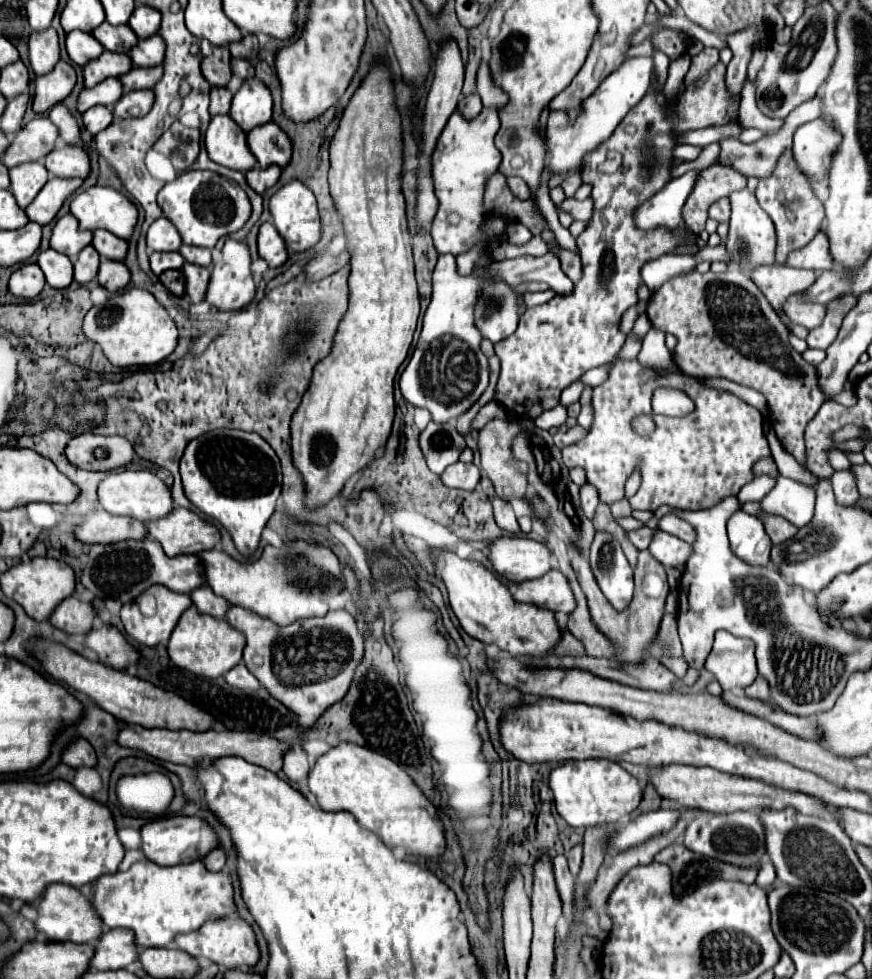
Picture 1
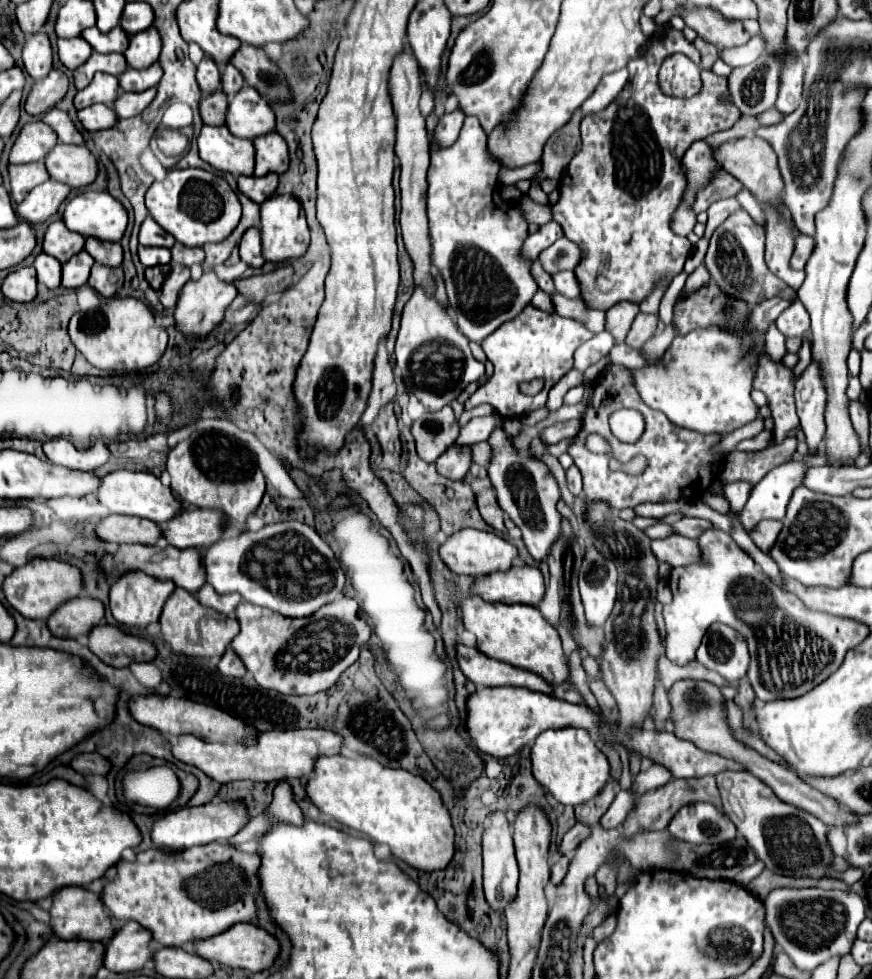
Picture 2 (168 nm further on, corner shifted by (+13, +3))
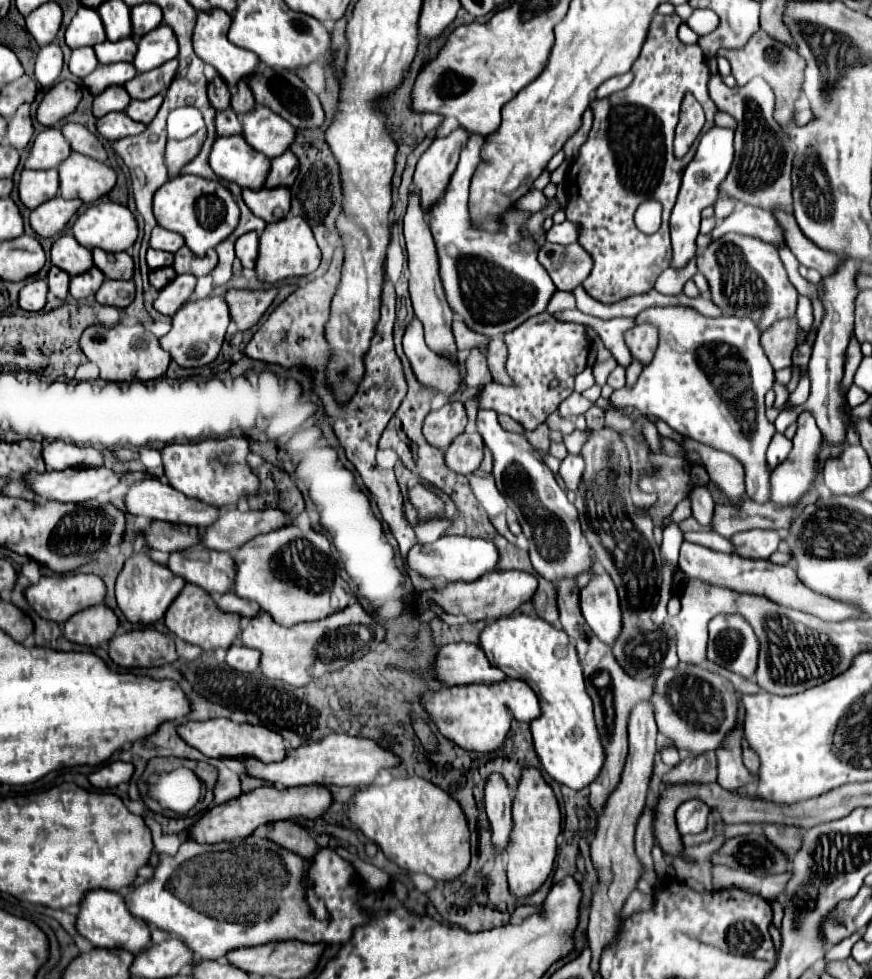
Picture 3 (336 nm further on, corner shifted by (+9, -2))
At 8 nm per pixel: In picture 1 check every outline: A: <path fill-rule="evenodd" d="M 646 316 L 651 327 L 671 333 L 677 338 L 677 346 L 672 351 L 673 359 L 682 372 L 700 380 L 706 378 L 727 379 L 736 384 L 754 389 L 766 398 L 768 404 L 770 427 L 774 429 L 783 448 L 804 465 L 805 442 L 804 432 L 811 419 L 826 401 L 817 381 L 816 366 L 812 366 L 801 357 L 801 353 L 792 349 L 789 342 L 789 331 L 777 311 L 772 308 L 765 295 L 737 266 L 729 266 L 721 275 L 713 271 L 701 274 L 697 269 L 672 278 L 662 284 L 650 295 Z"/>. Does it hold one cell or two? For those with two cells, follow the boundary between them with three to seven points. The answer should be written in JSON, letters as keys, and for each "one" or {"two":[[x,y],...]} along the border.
{"A":"one"}

